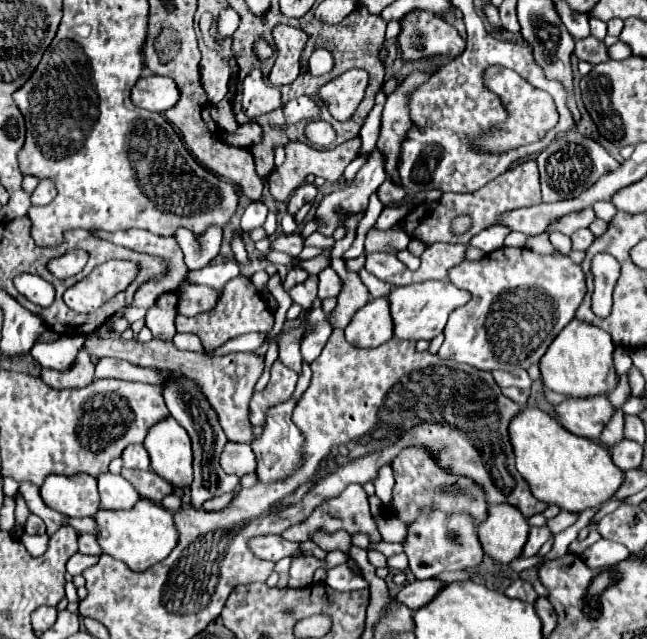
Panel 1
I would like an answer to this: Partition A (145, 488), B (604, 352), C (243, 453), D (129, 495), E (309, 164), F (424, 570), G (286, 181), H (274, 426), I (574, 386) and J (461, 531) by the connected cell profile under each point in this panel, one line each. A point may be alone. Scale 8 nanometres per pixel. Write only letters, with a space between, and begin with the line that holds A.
A
B I
C
D
E G
F J
H

